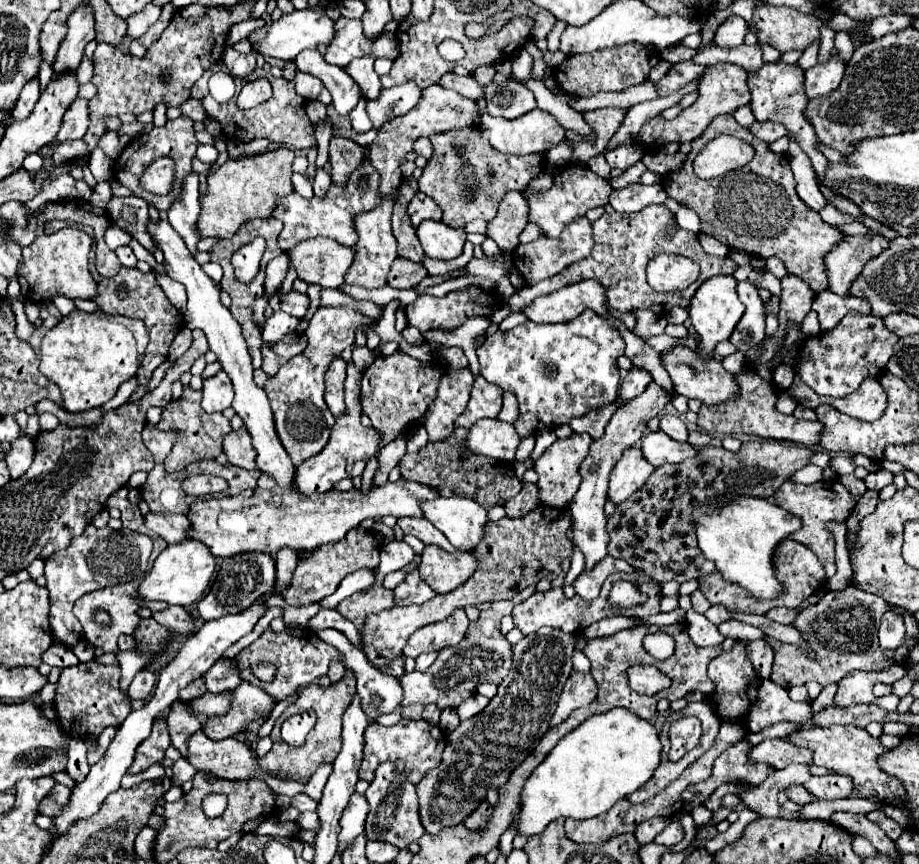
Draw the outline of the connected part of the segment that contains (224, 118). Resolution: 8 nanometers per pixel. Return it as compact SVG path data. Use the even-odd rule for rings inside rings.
M257 68L249 78L241 80L235 78L236 82L236 95L227 104L223 104L217 112L219 116L209 116L213 120L217 120L221 124L221 130L223 130L223 136L227 138L237 138L241 142L251 142L251 140L259 140L259 138L267 138L271 142L277 142L277 144L285 144L285 146L293 146L295 150L307 150L311 146L315 146L315 136L313 136L313 126L305 114L305 100L303 96L299 96L295 92L295 84L285 80L285 78L275 78L270 72L267 72L266 68ZM266 78L270 81L273 87L273 96L251 108L251 110L237 110L236 99L238 93L242 87L250 80ZM279 120L281 122L275 122Z

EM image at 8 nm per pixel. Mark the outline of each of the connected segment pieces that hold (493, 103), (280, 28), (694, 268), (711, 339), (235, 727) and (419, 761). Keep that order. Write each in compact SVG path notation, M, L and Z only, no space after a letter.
M489 82L485 86L485 112L491 116L501 116L507 120L515 120L533 108L537 108L535 96L531 90L517 82Z
M315 6L313 10L295 10L291 14L283 14L279 20L271 20L265 38L257 40L257 42L251 40L251 50L255 50L261 56L293 60L305 48L319 48L321 44L327 46L327 42L331 42L333 34L335 34L333 20L329 20L323 14L323 8Z
M659 254L647 264L649 286L657 292L679 292L699 278L699 265L677 254Z
M713 276L711 280L705 280L689 304L689 318L693 328L701 336L703 352L711 352L717 342L727 340L741 316L743 316L743 304L737 298L737 280L727 276Z
M241 682L231 694L231 706L225 716L207 718L203 724L203 734L211 740L221 740L239 734L247 722L271 714L275 700L261 688Z
M401 720L391 728L385 726L377 726L375 722L371 722L367 726L367 730L363 732L365 738L365 746L363 746L363 762L359 768L359 778L371 782L375 776L375 770L381 762L395 762L397 758L403 758L405 762L405 776L411 784L417 784L429 770L433 770L439 762L441 762L441 754L443 748L447 744L447 738L443 734L441 728L427 724L425 720Z

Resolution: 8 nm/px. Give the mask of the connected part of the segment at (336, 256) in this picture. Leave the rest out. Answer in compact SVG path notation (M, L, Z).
M311 238L287 250L287 256L289 256L289 266L297 270L299 280L307 284L319 284L321 288L337 288L343 284L343 276L351 266L351 258L355 256L355 252L347 246L339 246L339 242L329 238Z

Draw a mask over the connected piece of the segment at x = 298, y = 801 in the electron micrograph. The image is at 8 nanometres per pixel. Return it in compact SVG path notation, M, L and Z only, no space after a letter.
M300 792L291 798L291 806L297 808L301 813L315 811L318 803L311 799L306 793Z

